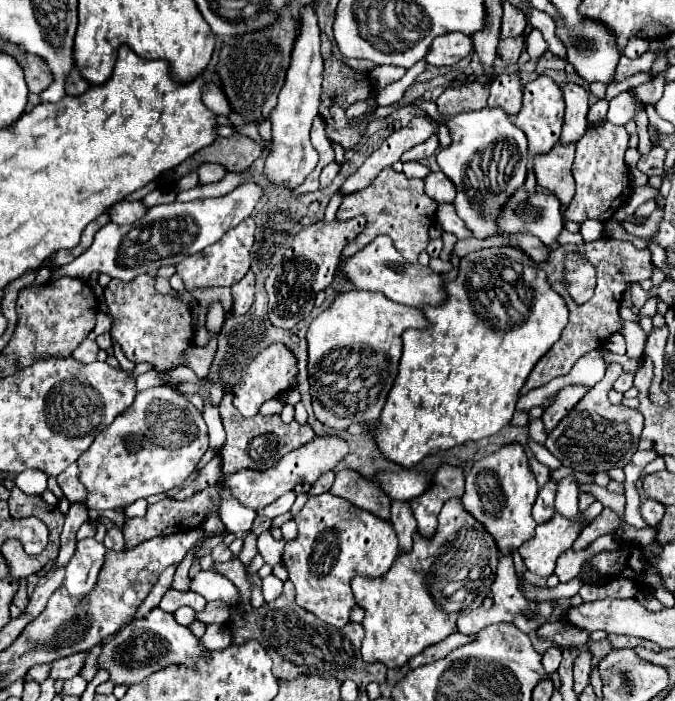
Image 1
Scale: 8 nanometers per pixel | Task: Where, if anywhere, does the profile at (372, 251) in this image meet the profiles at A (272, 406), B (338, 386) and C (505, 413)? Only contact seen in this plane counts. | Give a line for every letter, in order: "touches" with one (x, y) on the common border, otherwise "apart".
A: apart
B: touches (388, 297)
C: touches (438, 304)

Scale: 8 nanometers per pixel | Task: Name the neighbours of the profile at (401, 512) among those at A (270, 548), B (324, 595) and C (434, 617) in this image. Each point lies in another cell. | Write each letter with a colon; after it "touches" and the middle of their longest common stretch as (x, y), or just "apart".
A: apart
B: touches (396, 536)
C: touches (411, 545)

